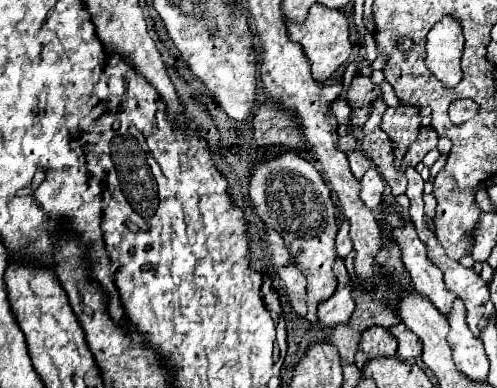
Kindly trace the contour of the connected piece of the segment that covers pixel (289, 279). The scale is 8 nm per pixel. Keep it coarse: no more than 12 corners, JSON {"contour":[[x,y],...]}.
{"contour":[[293,264],[277,268],[289,302],[305,316],[305,278]]}

